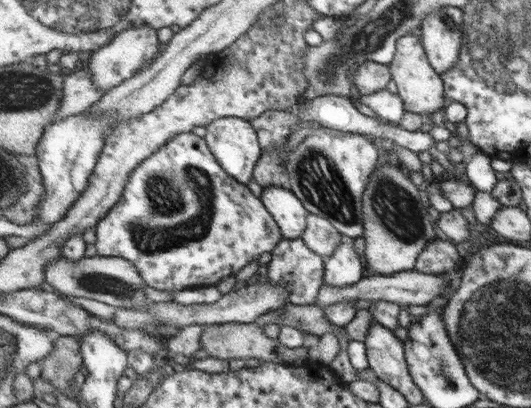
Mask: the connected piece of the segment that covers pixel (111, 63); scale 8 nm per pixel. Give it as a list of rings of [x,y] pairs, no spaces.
[[[133,26],[124,32],[117,33],[110,44],[90,52],[90,57],[85,66],[93,74],[93,83],[102,90],[110,90],[120,86],[124,81],[132,78],[140,69],[156,58],[160,52],[159,31],[146,26]]]

